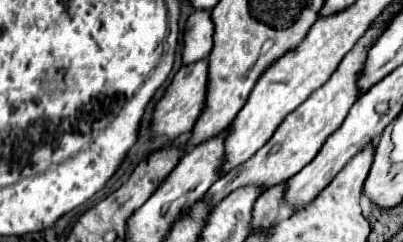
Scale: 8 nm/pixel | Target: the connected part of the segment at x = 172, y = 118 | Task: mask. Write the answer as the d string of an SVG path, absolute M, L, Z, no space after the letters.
M207 58L197 60L189 66L183 66L175 74L171 86L167 88L165 96L159 100L159 104L155 106L155 112L153 112L151 130L155 134L159 134L159 138L151 142L151 150L157 150L161 146L169 146L169 144L177 142L179 136L187 136L193 130L193 126L195 126L197 118L201 116L201 112L205 108L205 102L207 102L207 80L209 80L209 76L207 76Z

